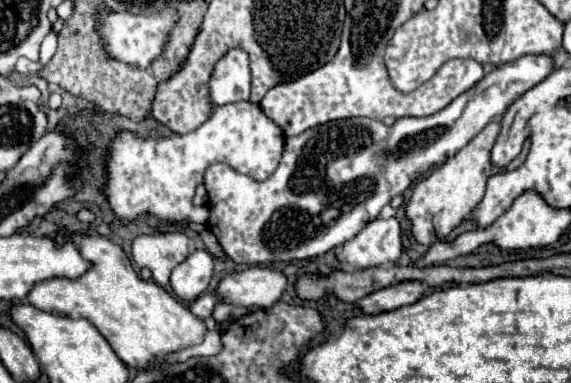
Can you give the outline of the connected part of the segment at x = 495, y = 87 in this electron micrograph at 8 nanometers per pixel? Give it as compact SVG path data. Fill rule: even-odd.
M523 55L517 61L495 67L487 73L469 93L455 97L441 113L429 117L401 117L391 127L373 125L377 121L367 117L353 117L351 121L331 121L311 129L299 137L289 137L285 143L283 159L277 171L267 181L247 179L247 175L237 173L225 163L213 163L205 169L205 187L209 195L209 231L217 237L223 251L243 265L269 265L275 262L308 260L327 253L353 239L369 221L377 219L381 209L389 205L395 195L403 195L425 171L435 165L445 163L461 147L465 147L493 117L499 117L507 107L519 99L525 91L541 83L553 71L549 55ZM317 135L317 143L311 145L309 139Z

